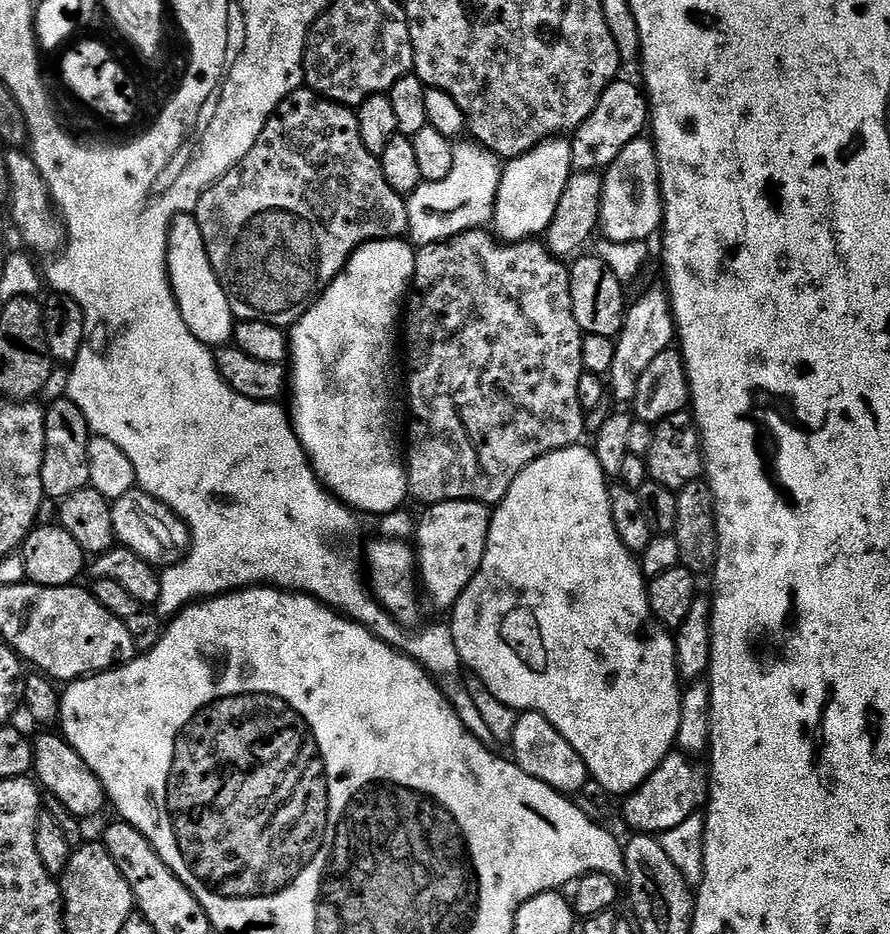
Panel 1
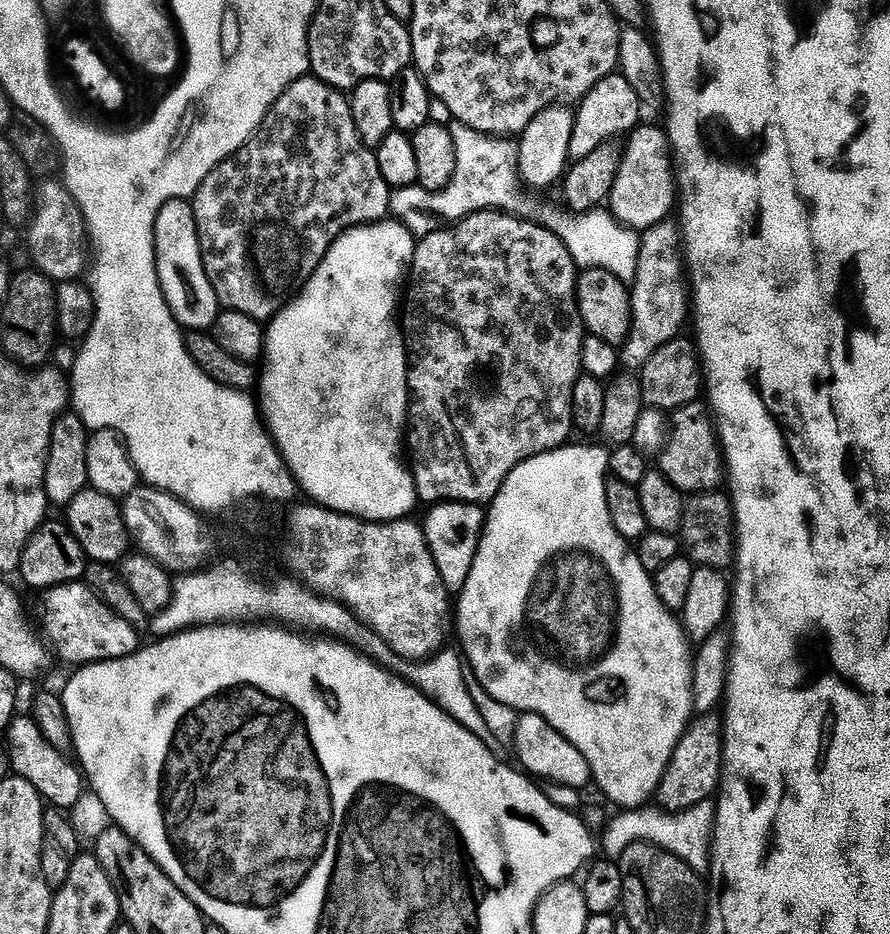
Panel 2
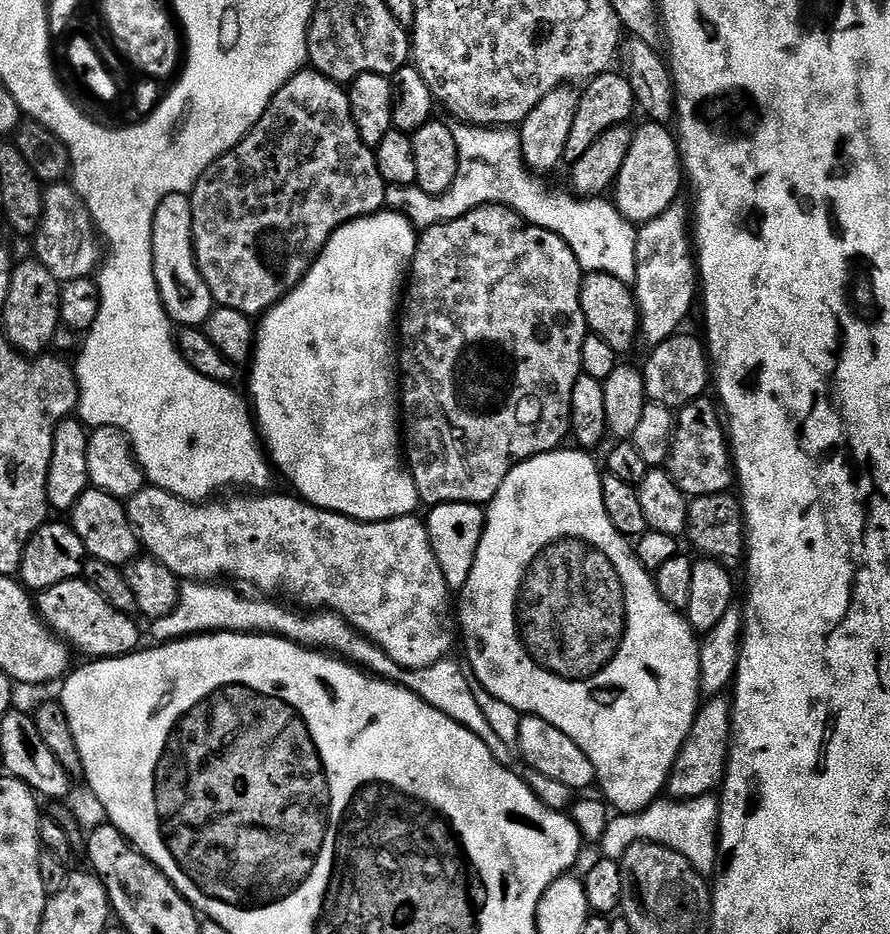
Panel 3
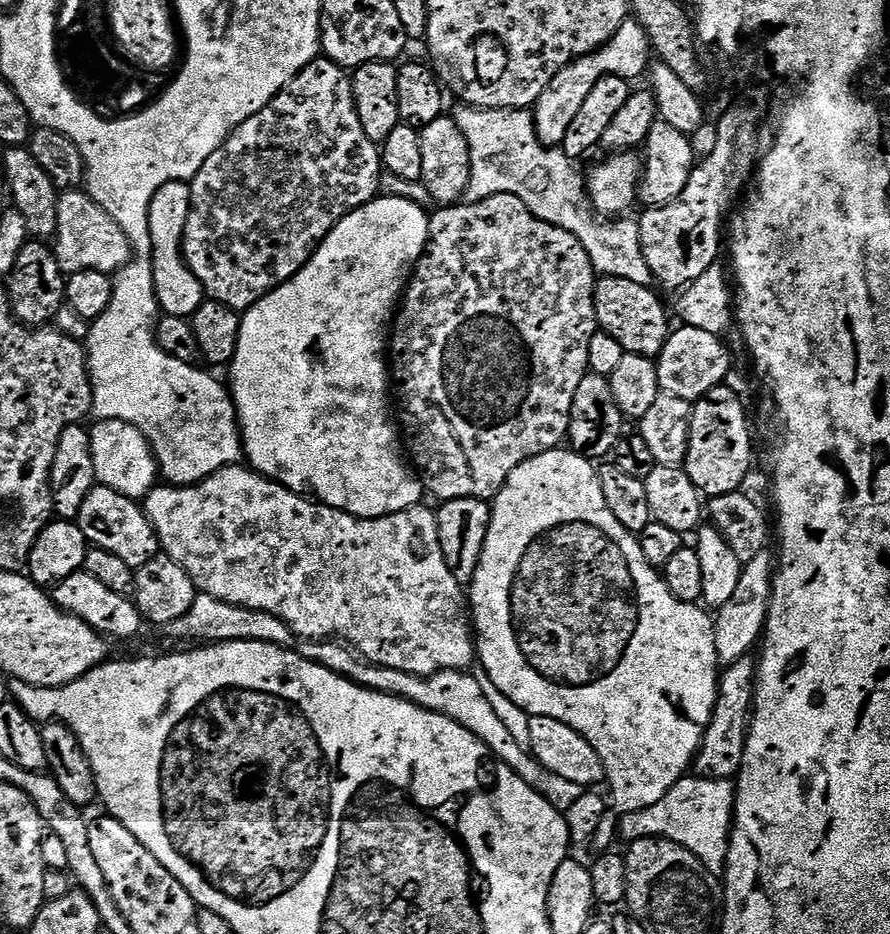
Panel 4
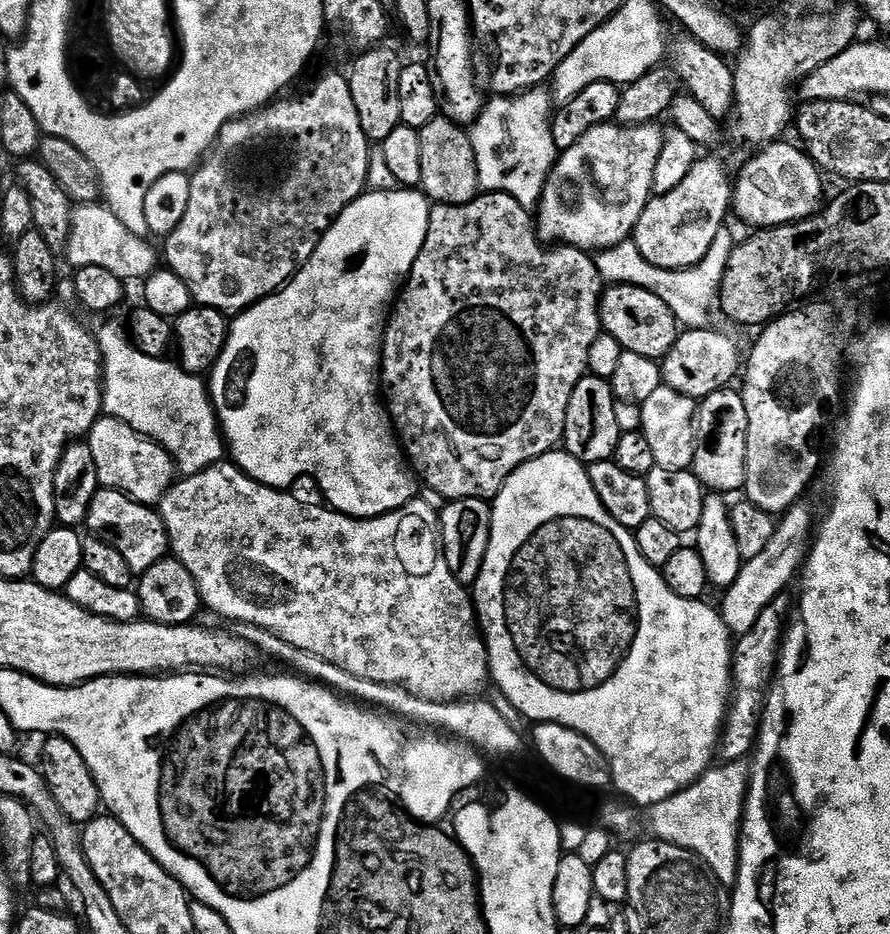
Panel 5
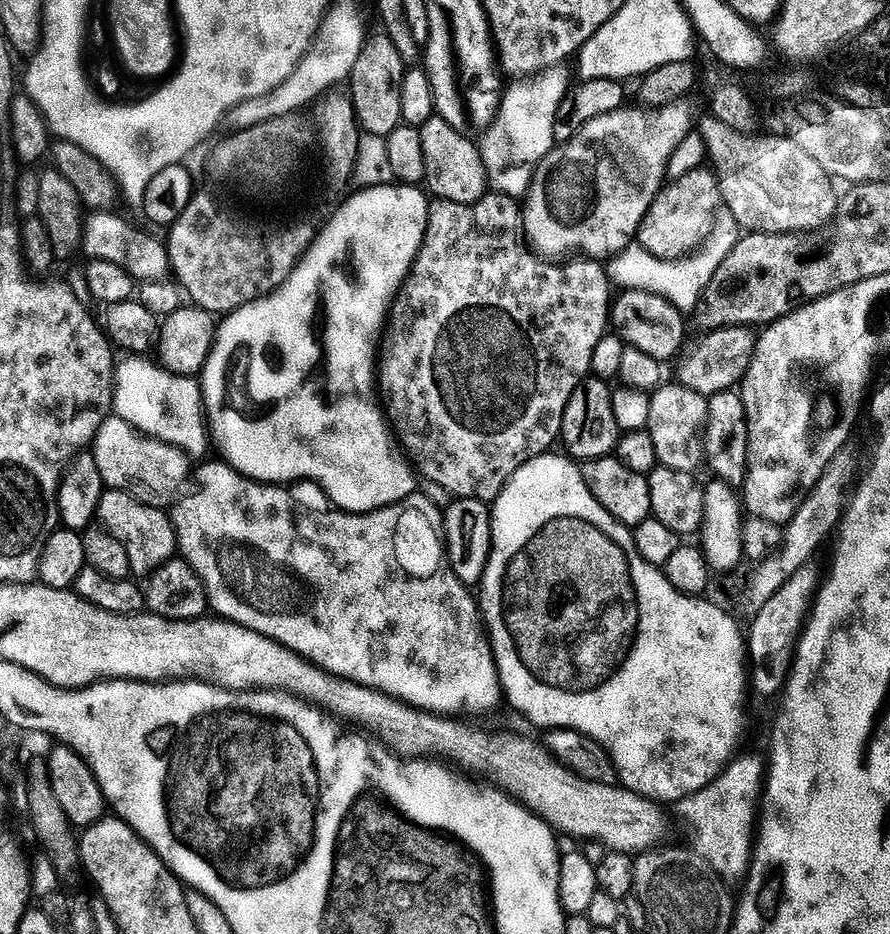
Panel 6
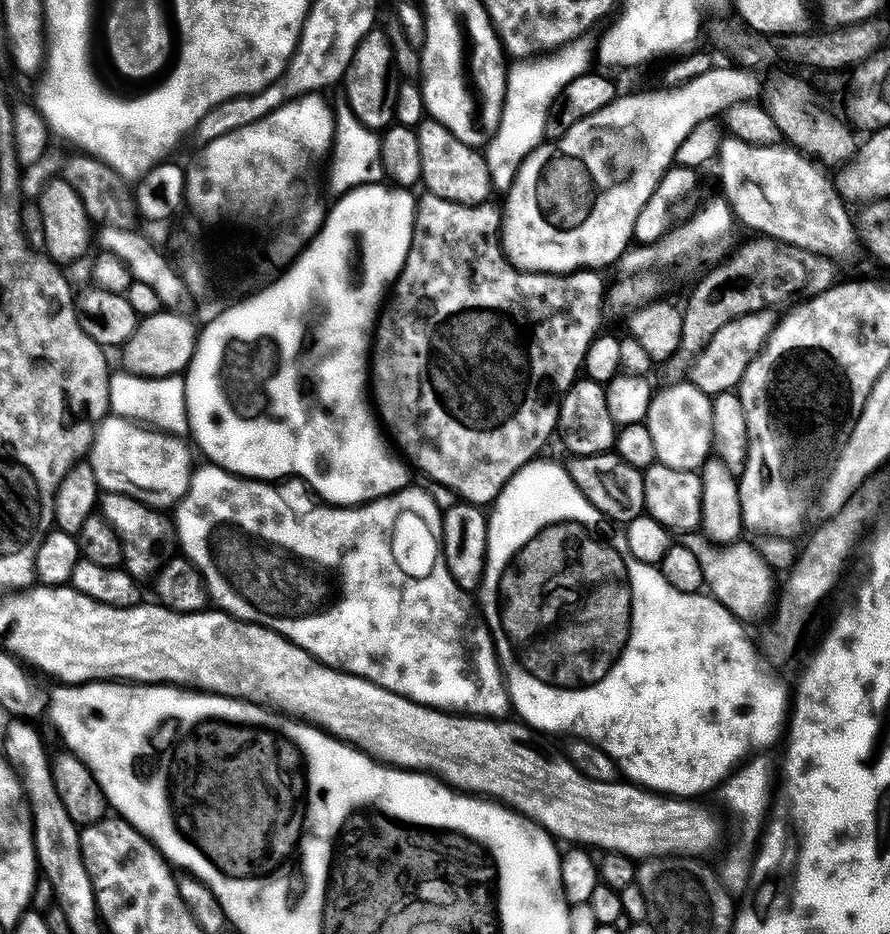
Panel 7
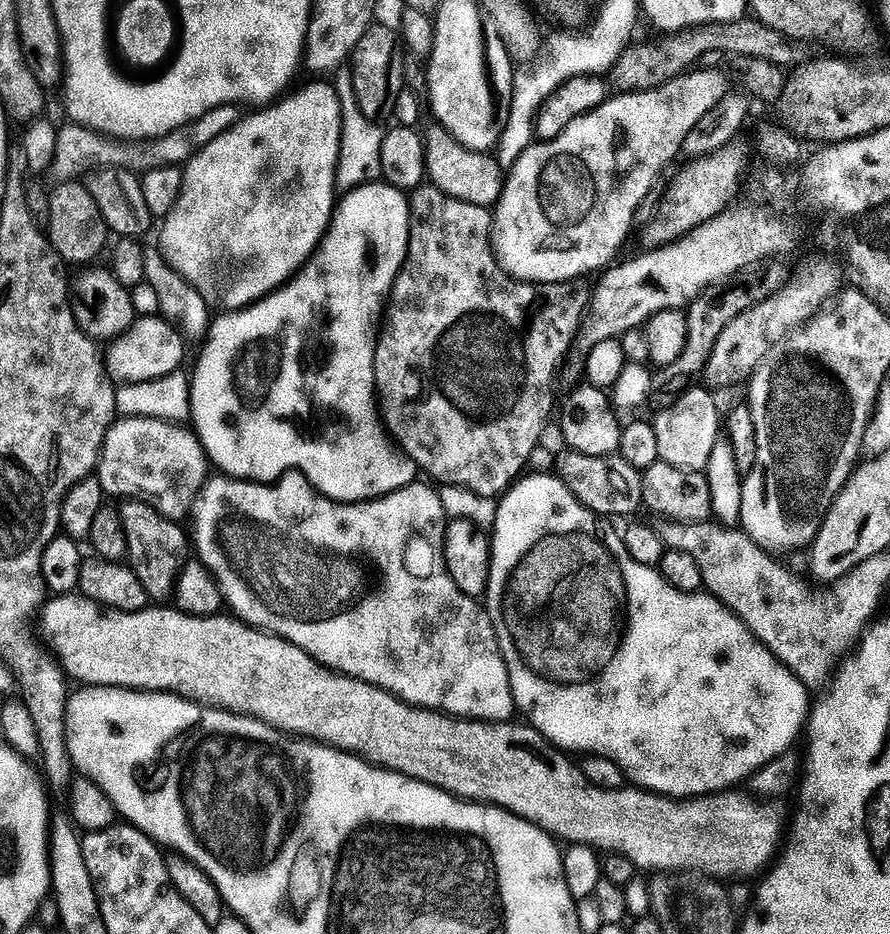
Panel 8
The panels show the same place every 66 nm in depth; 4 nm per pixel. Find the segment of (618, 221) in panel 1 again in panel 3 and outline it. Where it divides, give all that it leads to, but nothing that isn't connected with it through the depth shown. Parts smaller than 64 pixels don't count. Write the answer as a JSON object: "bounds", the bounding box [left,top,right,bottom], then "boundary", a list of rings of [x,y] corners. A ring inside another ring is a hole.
{"bounds":[614,121,684,224],"boundary":[[[645,121],[644,125],[640,128],[636,128],[633,131],[633,142],[631,148],[626,156],[626,160],[614,185],[614,197],[618,210],[622,215],[631,220],[635,224],[641,224],[646,221],[653,220],[662,214],[666,209],[672,207],[679,199],[679,192],[684,187],[684,171],[682,167],[682,161],[680,158],[679,143],[675,138],[675,135],[670,134],[669,127],[666,127],[663,123]]]}

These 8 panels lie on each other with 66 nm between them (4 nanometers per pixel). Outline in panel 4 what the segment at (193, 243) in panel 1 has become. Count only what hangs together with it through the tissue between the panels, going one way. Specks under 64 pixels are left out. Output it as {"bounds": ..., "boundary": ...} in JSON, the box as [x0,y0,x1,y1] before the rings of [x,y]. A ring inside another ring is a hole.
{"bounds":[148,180,204,318],"boundary":[[[175,180],[155,192],[148,211],[148,230],[152,250],[152,283],[159,309],[174,317],[188,318],[204,302],[203,288],[183,261],[183,236],[189,214],[190,186],[185,181]]]}

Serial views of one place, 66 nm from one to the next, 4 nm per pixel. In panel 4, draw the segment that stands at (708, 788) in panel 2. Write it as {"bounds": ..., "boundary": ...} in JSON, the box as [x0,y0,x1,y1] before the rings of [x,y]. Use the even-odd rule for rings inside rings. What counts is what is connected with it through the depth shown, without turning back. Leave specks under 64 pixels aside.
{"bounds":[694,658,757,781],"boundary":[[[748,658],[738,660],[727,665],[719,673],[716,705],[694,761],[694,772],[697,777],[706,780],[731,781],[740,771],[744,747],[748,741],[757,669],[757,665],[753,661],[751,664],[750,661],[751,659]]]}

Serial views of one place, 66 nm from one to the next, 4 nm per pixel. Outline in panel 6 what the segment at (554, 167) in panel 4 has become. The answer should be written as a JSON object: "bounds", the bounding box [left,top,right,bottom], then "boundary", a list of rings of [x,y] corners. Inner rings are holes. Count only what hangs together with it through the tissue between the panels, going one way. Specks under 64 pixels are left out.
{"bounds":[480,65,572,193],"boundary":[[[556,65],[532,77],[519,79],[509,89],[505,89],[496,120],[485,132],[480,144],[487,181],[493,191],[505,193],[513,168],[534,166],[555,148],[554,118],[558,106],[572,88],[570,74],[566,69],[563,65]]]}

